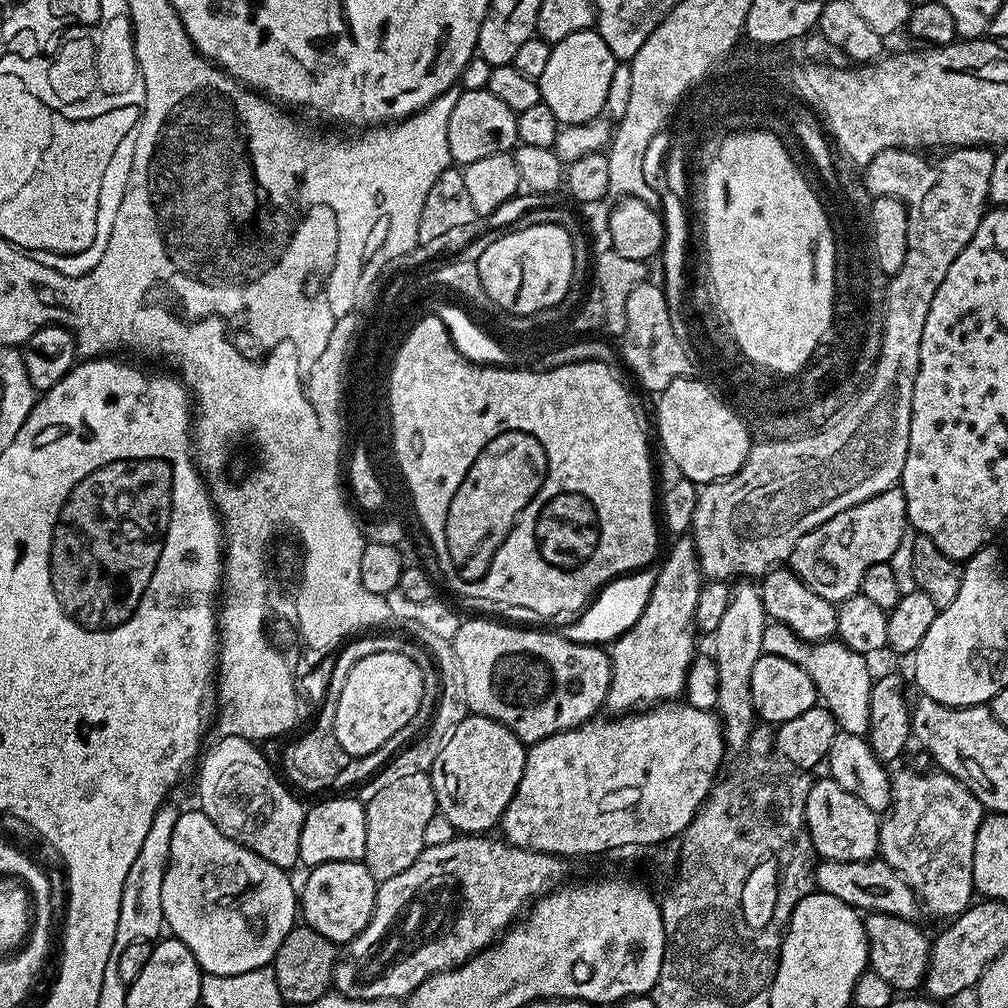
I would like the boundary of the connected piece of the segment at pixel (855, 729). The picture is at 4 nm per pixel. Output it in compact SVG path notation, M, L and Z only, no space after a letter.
M792 636L790 662L806 670L814 682L817 697L823 702L834 718L836 727L841 732L865 737L870 720L870 694L874 683L868 666L869 660L863 653L850 650L839 639L808 641Z

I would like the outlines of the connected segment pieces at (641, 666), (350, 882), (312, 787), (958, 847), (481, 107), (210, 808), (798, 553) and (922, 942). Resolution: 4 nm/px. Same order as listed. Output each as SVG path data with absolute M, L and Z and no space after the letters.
M684 534L659 565L657 581L641 617L610 644L612 677L604 708L612 714L628 714L645 706L675 701L685 695L688 668L697 655L694 631L698 594L702 587L700 560L691 535Z
M343 860L342 862L320 864L307 874L309 876L304 880L304 888L302 884L298 892L298 908L302 913L303 923L309 928L318 930L318 934L322 934L322 938L326 938L331 944L337 946L343 946L354 938L358 938L358 934L362 930L366 930L366 926L370 922L376 901L378 882L370 874L370 870L361 861Z
M333 670L328 675L328 685L322 693L324 701L320 704L320 713L317 714L312 729L302 733L284 752L283 775L293 789L301 788L304 792L320 792L328 787L331 789L338 774L342 774L348 764L350 757L346 750L342 750L342 746L338 746L338 738L334 734L334 714L338 710L338 698L342 698L342 686L346 686L346 678L339 671Z
M909 768L891 773L892 802L880 820L878 856L909 884L914 895L927 911L929 908L936 916L955 918L961 916L974 900L975 836L984 820L986 809L980 805L978 798L974 798L970 790L966 790L966 786L958 778L939 770Z
M487 87L472 88L469 92L460 92L454 102L454 110L450 110L450 126L448 127L448 141L450 142L450 154L457 165L463 166L470 162L478 162L478 158L490 158L490 154L499 152L511 153L517 147L518 126L516 125L517 113L506 106L494 94L488 92Z
M220 736L217 741L209 752L207 749L203 753L198 764L198 772L200 768L199 811L205 812L210 818L210 822L214 822L214 826L218 826L218 830L222 834L226 834L226 838L238 842L242 847L248 848L262 858L266 858L266 862L285 870L297 867L300 859L298 842L304 825L305 805L300 805L291 796L293 793L290 791L289 785L281 779L278 772L278 777L276 777L275 770L268 765L267 758L256 749L259 747L253 741L243 740L240 736Z
M899 487L886 490L842 514L834 514L822 526L802 534L790 557L790 567L814 594L839 606L843 600L857 595L864 572L875 564L892 559L902 534L909 527L906 498Z
M870 912L863 917L864 933L868 939L868 963L871 971L876 972L897 993L912 994L923 985L924 976L928 972L928 959L932 953L929 937L924 937L924 932L919 928L919 923L903 920L886 913Z

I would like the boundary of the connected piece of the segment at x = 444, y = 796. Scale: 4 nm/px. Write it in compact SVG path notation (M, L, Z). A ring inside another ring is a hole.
M470 714L462 722L458 722L458 730L442 746L438 758L434 758L431 770L432 785L436 795L436 806L439 815L450 818L450 826L454 826L460 834L488 834L500 823L500 815L506 810L510 798L514 798L514 790L518 790L518 782L522 782L522 770L526 766L528 753L526 746L506 726L497 720L485 716Z

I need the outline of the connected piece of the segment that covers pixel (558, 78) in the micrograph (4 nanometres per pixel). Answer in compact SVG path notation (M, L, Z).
M599 31L575 32L551 45L549 62L542 71L538 83L543 104L554 110L554 118L561 125L589 124L604 112L606 94L610 90L610 78L618 61L606 46Z

